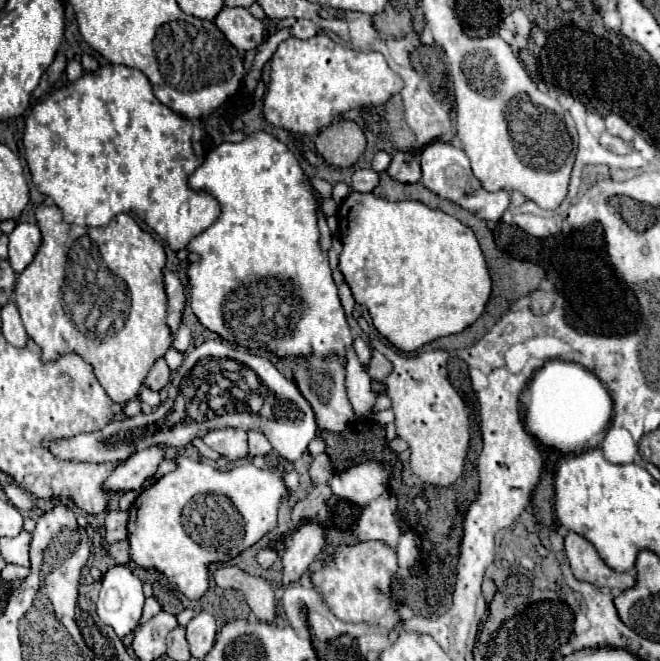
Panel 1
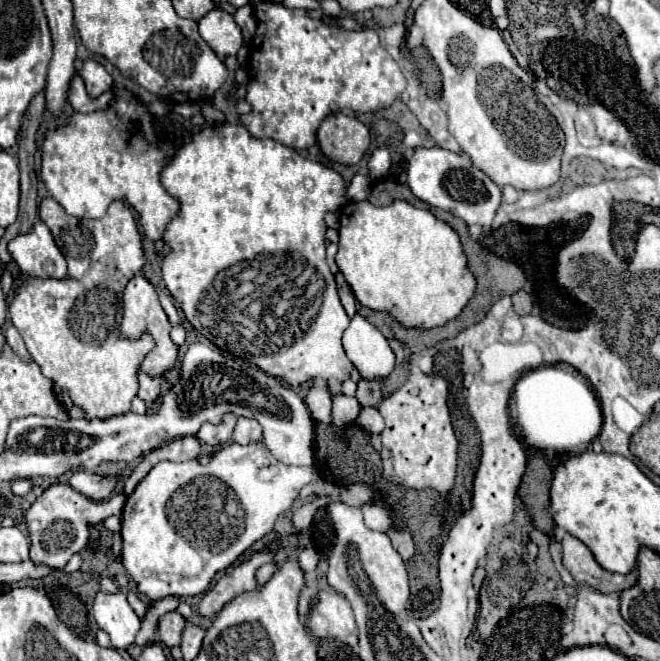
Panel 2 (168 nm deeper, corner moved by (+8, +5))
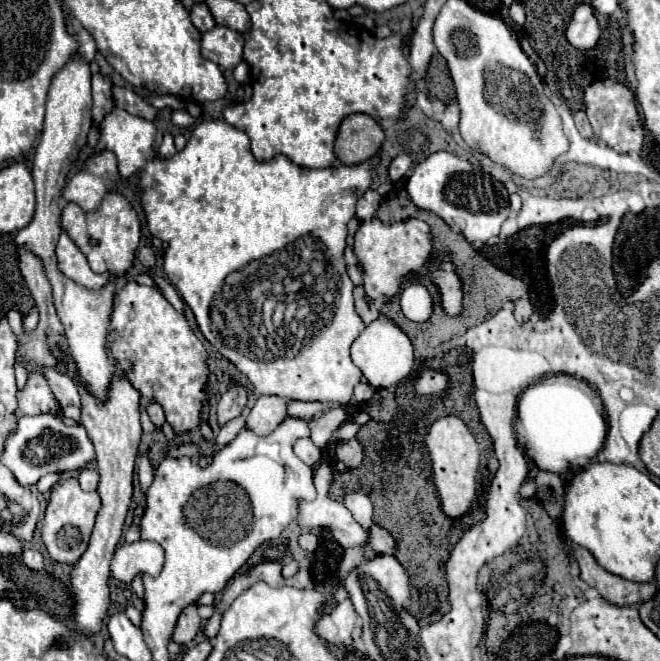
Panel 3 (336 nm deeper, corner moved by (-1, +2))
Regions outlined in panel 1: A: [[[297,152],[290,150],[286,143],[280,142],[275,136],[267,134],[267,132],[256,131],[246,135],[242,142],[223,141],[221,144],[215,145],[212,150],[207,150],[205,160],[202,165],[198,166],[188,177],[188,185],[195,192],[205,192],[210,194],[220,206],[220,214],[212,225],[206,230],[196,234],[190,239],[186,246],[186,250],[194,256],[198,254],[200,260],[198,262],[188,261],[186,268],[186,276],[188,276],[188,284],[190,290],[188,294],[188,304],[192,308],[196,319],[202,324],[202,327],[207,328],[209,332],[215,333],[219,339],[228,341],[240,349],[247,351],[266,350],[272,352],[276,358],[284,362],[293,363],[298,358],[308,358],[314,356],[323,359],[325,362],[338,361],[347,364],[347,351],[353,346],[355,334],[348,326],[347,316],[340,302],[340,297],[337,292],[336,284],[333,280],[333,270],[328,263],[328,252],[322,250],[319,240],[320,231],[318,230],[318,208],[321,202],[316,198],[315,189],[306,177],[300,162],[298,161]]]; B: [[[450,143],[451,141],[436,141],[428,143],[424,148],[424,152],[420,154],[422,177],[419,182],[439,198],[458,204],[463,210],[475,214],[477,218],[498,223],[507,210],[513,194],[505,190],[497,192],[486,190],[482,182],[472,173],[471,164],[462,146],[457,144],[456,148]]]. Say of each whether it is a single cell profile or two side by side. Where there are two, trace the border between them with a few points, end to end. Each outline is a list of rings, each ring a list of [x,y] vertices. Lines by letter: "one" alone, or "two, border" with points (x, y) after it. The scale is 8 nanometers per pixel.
A: one
B: one

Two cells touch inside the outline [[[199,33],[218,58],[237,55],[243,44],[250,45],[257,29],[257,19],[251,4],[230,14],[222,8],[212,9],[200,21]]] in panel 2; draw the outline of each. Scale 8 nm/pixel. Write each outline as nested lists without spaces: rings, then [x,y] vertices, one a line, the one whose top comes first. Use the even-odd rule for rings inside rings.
[[[249,3],[248,5],[237,8],[233,17],[235,17],[240,29],[242,29],[244,44],[250,45],[257,29],[257,19],[253,7]]]
[[[215,8],[197,22],[200,36],[211,45],[218,58],[235,56],[242,48],[244,44],[242,29],[236,23],[233,14],[227,13],[222,8]]]

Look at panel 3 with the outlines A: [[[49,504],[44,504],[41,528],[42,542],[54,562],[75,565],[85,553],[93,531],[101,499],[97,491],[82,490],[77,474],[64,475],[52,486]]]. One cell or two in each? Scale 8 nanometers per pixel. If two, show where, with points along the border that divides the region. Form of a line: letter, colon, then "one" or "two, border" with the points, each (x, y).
A: one

